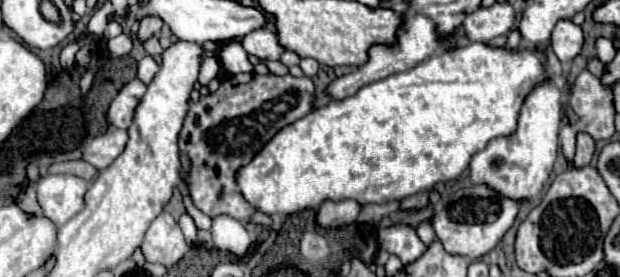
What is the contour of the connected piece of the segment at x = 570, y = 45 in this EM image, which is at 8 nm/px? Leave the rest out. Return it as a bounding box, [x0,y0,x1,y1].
[551,20,583,64]

